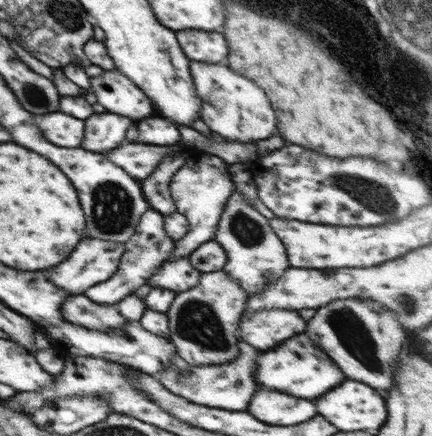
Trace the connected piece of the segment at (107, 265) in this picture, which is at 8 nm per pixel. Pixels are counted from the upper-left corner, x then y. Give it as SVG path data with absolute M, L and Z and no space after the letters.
M86 238L76 246L76 250L62 264L52 268L50 282L54 282L54 286L58 286L58 288L68 290L70 294L82 294L90 286L108 280L116 272L124 251L125 243L102 242L96 238Z

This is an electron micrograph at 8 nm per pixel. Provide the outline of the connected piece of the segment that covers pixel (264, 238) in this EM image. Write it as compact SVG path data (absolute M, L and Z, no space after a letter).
M237 188L226 202L213 239L227 254L224 270L237 281L249 297L262 292L290 268L284 243L272 230L269 219L250 205L250 201L244 198Z

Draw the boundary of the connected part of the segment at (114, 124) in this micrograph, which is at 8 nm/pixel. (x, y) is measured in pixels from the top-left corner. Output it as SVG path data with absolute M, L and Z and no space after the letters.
M92 114L86 120L86 134L82 148L92 152L108 152L124 142L124 134L132 126L132 120L118 114Z

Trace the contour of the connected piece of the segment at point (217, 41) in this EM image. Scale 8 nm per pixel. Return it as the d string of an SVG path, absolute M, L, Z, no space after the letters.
M180 30L177 36L184 55L198 62L220 62L228 54L228 44L218 32Z

